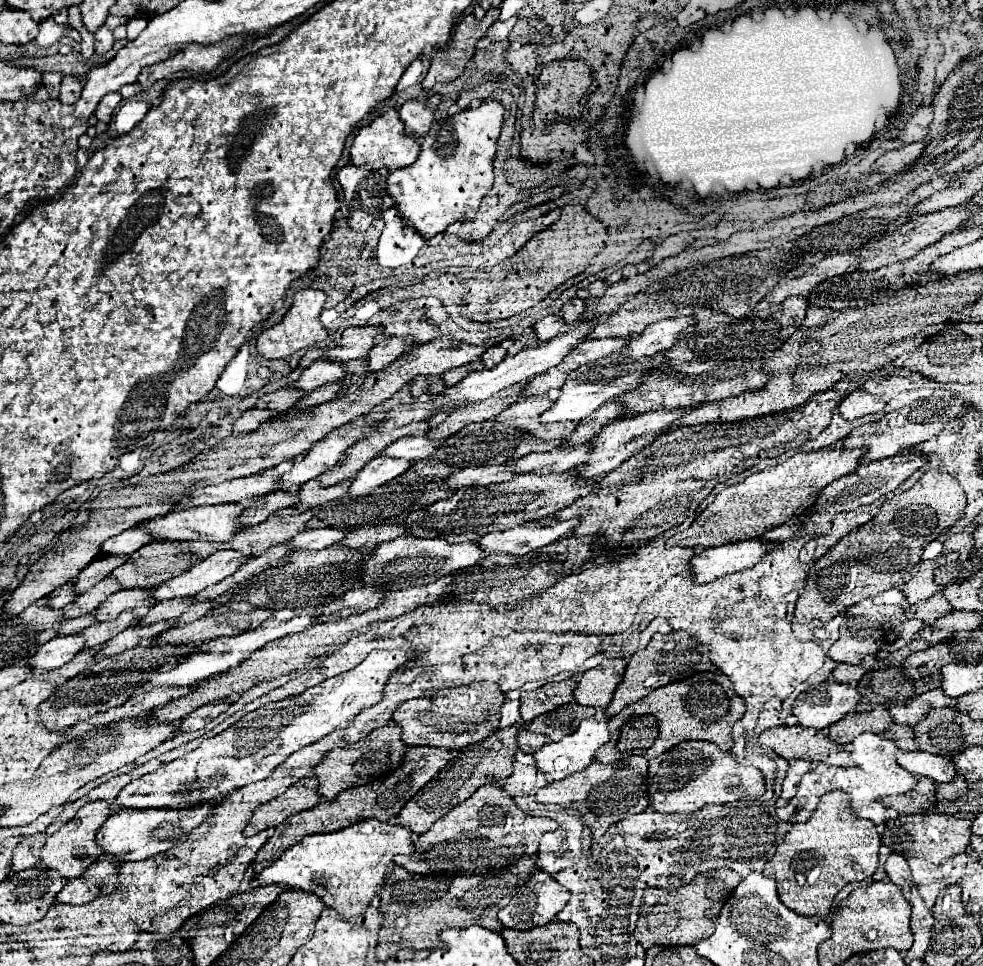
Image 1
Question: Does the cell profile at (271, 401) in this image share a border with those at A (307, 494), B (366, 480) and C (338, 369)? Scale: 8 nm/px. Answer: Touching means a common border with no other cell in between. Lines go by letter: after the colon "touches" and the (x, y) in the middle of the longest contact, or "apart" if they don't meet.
A: apart
B: apart
C: touches (300, 389)

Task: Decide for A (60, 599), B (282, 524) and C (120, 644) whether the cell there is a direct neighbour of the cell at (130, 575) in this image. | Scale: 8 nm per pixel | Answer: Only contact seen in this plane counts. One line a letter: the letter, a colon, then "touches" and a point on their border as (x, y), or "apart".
A: apart
B: touches (193, 551)
C: apart

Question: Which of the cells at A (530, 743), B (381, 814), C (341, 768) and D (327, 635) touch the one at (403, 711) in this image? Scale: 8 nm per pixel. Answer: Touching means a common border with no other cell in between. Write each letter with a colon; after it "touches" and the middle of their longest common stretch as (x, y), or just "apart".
A: apart
B: touches (431, 746)
C: touches (401, 733)
D: apart

